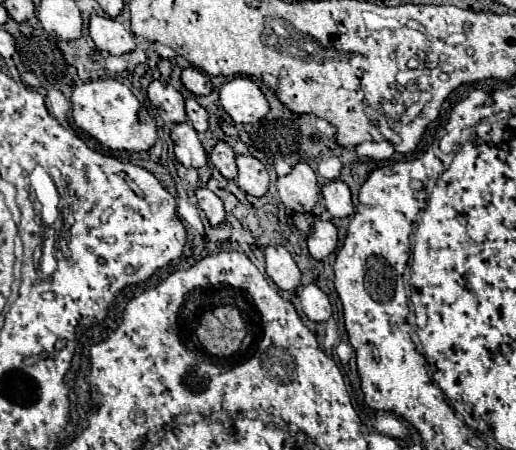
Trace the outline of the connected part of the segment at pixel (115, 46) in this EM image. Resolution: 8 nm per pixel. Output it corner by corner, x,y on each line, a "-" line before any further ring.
90,16
88,32
94,44
110,54
120,56
132,52
136,46
136,36
130,30
126,30
118,20
106,16

